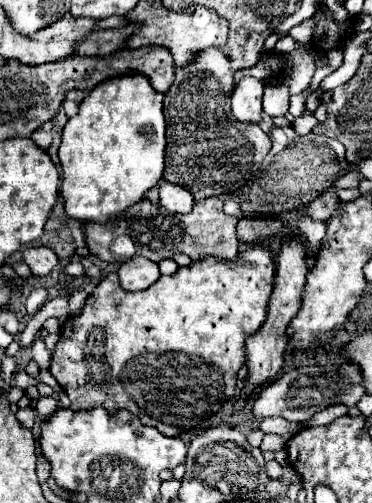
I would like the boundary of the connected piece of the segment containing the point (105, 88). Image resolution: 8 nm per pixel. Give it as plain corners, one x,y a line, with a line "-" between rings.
142,74
106,80
82,100
78,114
72,116
62,130
62,144
58,150
62,164
60,194
64,198
64,214
68,218
82,224
108,224
108,220
114,220
124,212
124,208
142,200
148,190
162,180
166,154
166,120
162,114
162,100
164,94
156,92

